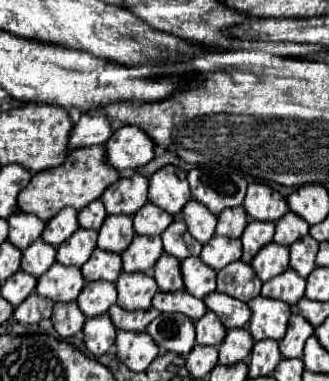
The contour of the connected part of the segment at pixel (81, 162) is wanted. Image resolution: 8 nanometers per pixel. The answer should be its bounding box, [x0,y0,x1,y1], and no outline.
[17,146,119,220]

